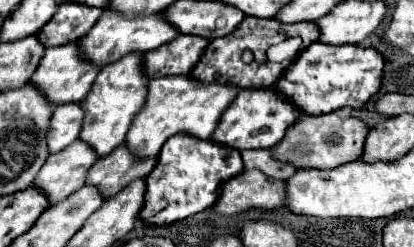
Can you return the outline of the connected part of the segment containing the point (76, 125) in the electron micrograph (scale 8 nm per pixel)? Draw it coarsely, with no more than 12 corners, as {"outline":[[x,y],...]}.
{"outline":[[79,104],[53,110],[47,130],[49,154],[77,140],[83,124]]}

